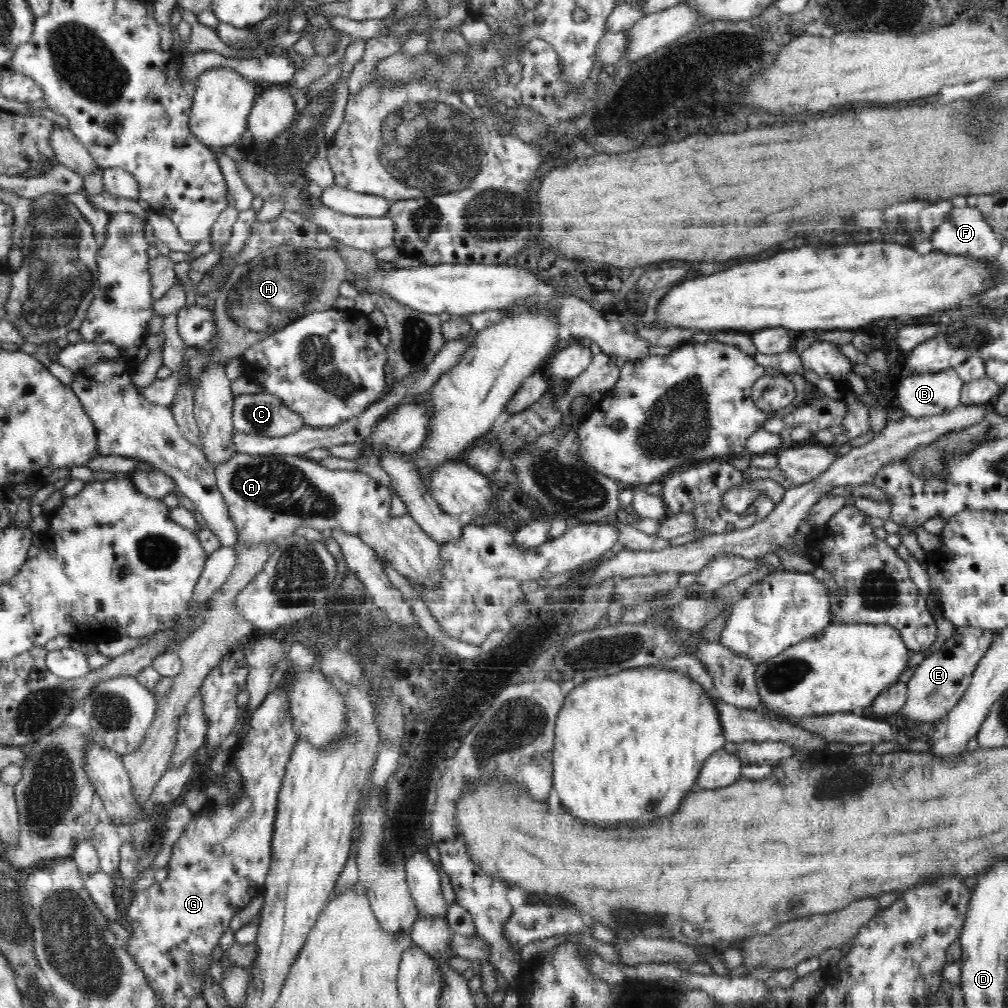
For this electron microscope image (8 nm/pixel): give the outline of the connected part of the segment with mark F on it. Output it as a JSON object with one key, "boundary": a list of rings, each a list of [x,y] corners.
{"boundary":[[[968,206],[954,208],[950,212],[950,218],[940,228],[936,228],[936,232],[933,234],[934,236],[931,236],[931,240],[927,244],[938,248],[941,250],[940,252],[954,255],[998,256],[1002,244],[1001,238],[989,224],[984,222],[984,216],[978,212],[978,208],[968,208]]]}

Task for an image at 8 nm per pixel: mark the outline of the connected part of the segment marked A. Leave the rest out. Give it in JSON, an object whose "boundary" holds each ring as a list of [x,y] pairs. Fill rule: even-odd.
{"boundary":[[[236,453],[230,462],[226,460],[224,464],[218,464],[215,480],[238,528],[238,542],[234,548],[221,545],[207,557],[189,608],[176,620],[176,640],[164,651],[176,651],[194,632],[191,630],[193,616],[206,610],[207,602],[228,580],[236,566],[238,548],[292,537],[299,528],[308,527],[327,534],[340,529],[358,535],[362,543],[385,558],[394,570],[425,590],[440,588],[440,582],[444,580],[444,559],[439,544],[426,535],[410,515],[392,516],[392,489],[378,484],[363,471],[328,470],[300,455]]]}

